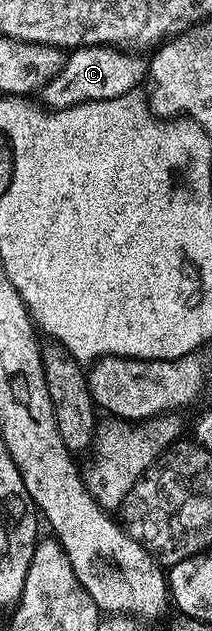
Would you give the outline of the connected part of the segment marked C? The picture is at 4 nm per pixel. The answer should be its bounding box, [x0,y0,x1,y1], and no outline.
[40,44,148,110]

